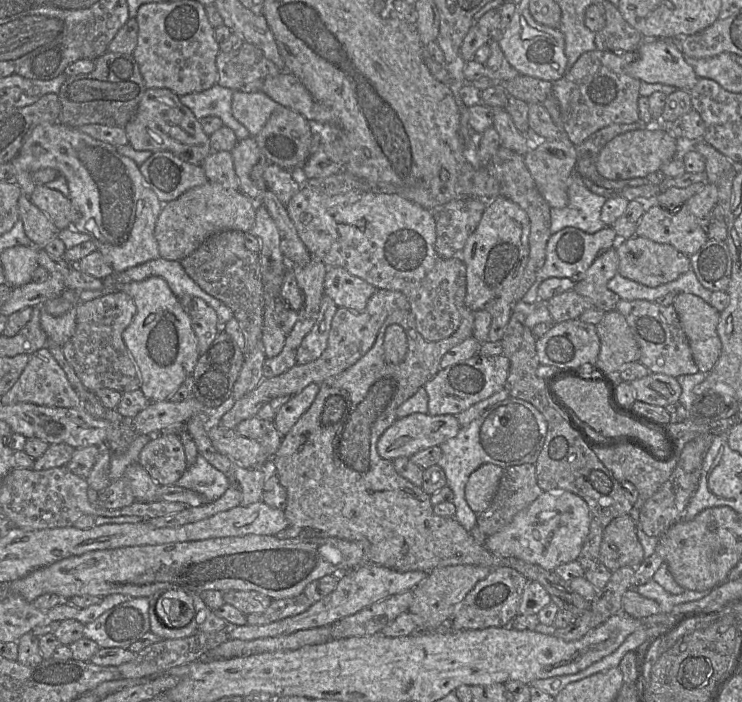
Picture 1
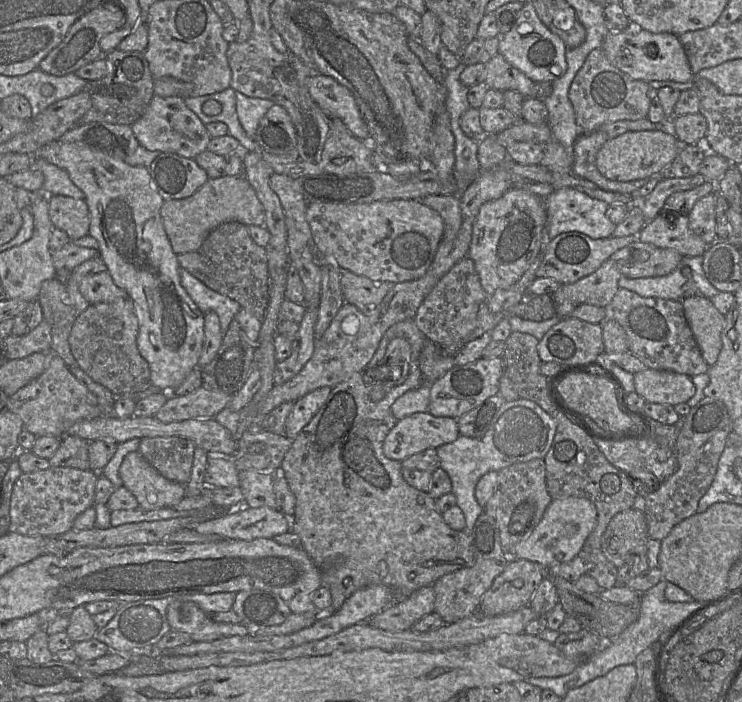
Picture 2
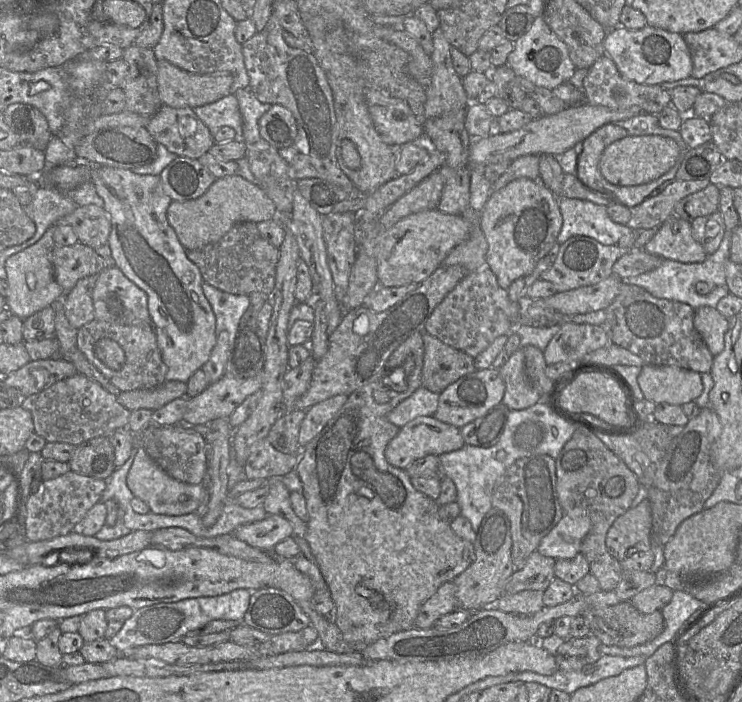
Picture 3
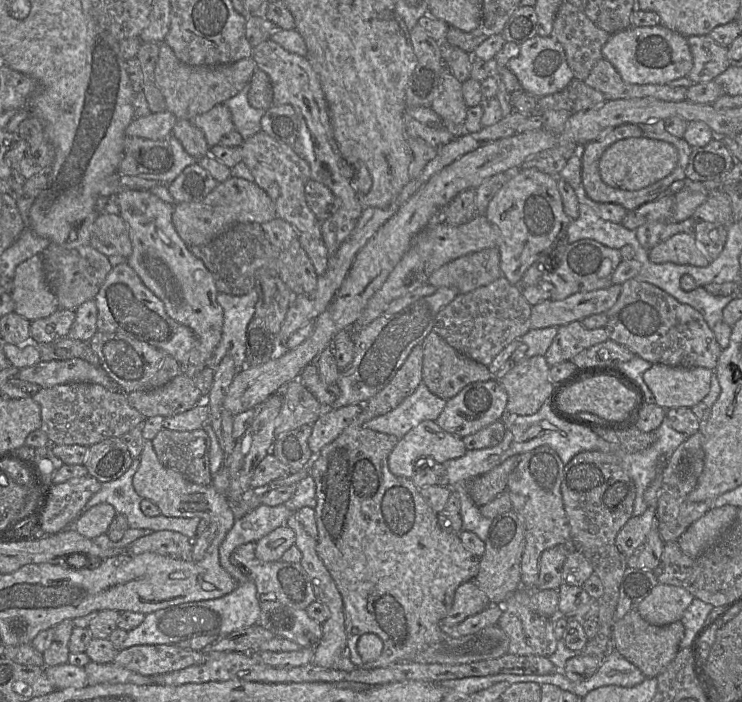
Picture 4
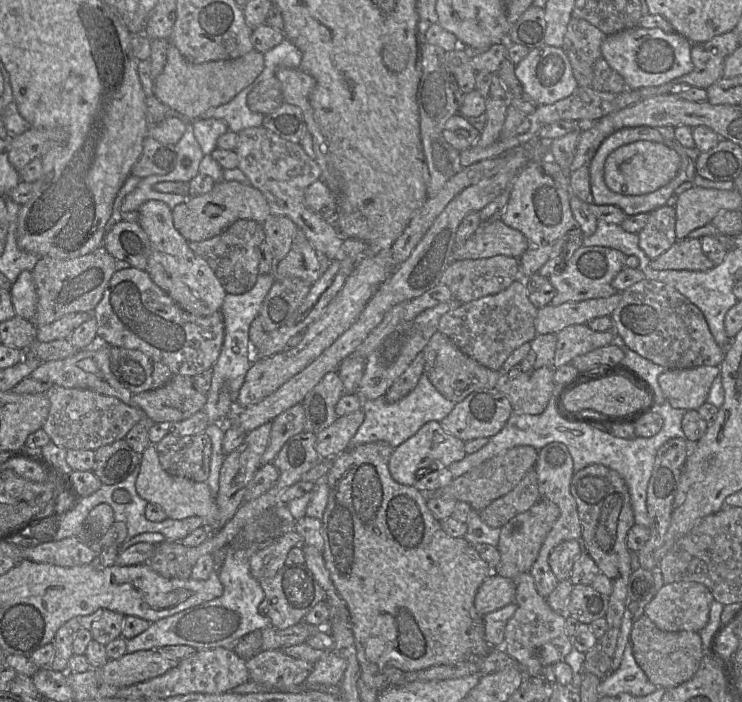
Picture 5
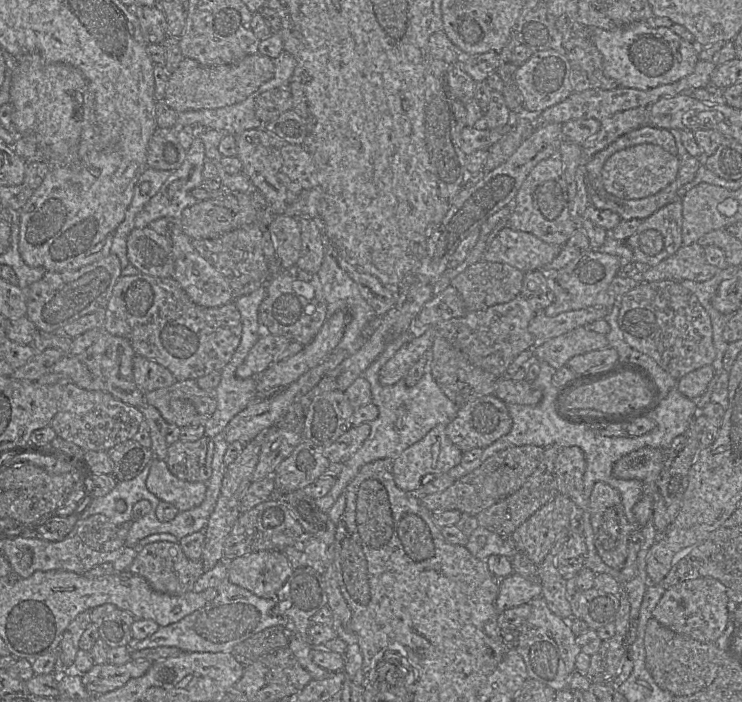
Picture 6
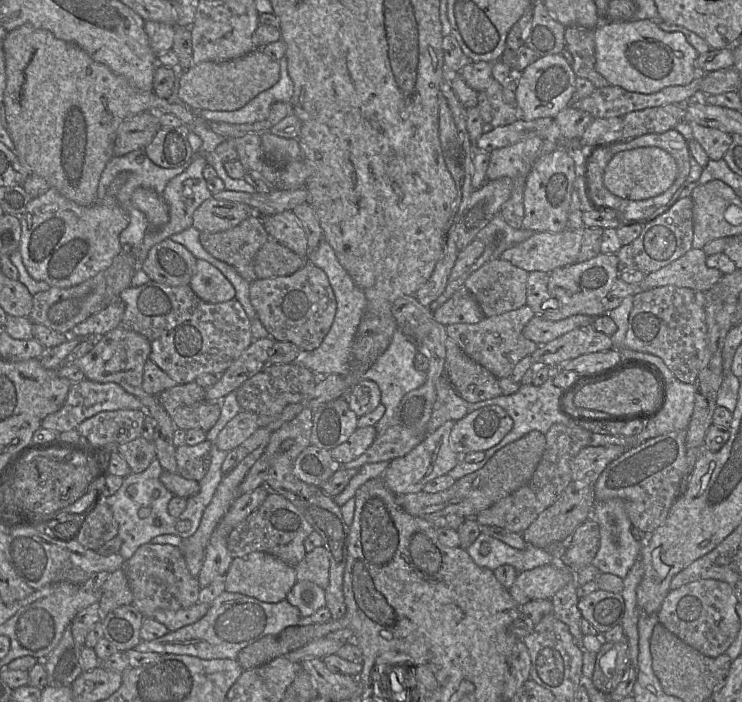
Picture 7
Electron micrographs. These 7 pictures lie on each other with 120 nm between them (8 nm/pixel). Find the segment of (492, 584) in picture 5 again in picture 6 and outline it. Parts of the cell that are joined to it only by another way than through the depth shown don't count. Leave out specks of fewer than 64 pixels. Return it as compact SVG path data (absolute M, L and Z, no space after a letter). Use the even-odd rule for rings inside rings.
M515 572L499 581L499 593L495 602L500 612L529 603L542 596L542 586L538 580L529 580Z

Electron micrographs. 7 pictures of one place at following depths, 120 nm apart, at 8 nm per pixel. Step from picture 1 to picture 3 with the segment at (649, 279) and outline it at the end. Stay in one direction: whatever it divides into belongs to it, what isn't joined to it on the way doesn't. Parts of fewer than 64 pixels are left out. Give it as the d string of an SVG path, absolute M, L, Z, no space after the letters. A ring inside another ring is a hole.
M631 248L614 263L612 272L621 280L638 276L656 269L663 259L648 253L644 248Z

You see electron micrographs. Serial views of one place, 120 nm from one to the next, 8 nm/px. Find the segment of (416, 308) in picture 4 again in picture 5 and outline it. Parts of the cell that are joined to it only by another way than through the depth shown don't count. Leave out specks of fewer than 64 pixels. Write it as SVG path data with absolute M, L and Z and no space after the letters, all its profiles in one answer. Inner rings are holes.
M453 298L448 302L424 310L412 320L402 320L365 359L364 374L356 394L362 400L384 397L387 390L409 367L416 356L423 352L431 337L438 331L441 317L459 305L461 303Z

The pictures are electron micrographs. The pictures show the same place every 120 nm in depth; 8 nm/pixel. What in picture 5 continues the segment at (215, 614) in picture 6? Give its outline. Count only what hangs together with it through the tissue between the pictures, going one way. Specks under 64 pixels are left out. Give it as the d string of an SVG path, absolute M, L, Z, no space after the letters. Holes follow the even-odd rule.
M266 541L246 549L226 547L225 558L219 568L219 577L224 586L220 597L192 606L174 615L152 622L147 630L127 640L127 652L159 649L169 645L189 645L197 650L215 647L232 648L232 644L244 635L268 628L271 620L261 611L264 591L251 575L249 559L260 549L269 545Z

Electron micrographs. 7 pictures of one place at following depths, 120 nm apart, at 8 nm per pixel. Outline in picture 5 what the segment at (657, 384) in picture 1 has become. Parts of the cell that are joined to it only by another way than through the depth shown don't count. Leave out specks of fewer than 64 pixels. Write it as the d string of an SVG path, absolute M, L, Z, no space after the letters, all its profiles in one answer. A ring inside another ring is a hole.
M718 366L666 369L659 375L658 383L673 408L697 410L707 402L712 383L719 374Z

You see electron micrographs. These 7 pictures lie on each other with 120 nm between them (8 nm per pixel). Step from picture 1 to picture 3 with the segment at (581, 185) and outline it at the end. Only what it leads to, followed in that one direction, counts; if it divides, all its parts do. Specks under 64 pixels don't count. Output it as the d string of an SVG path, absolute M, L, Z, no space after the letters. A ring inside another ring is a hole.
M559 197L558 206L563 219L562 227L557 237L558 244L562 244L573 236L587 236L603 245L616 245L622 236L633 232L627 224L614 222L607 214L607 206L568 197Z

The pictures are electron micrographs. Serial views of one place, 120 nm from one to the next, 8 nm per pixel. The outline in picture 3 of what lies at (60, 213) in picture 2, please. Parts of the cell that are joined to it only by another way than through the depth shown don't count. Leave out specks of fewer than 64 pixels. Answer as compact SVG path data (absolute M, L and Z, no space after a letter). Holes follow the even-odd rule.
M95 204L77 206L72 213L64 216L59 223L70 225L78 241L93 249L108 244L111 222L103 207Z

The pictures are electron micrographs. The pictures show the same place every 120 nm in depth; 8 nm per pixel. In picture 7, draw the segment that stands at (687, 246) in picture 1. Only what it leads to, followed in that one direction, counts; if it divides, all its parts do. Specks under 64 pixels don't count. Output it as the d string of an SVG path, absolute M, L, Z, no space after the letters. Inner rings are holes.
M692 248L680 258L644 276L638 283L642 291L672 285L705 293L723 274L706 265L707 256L702 249Z

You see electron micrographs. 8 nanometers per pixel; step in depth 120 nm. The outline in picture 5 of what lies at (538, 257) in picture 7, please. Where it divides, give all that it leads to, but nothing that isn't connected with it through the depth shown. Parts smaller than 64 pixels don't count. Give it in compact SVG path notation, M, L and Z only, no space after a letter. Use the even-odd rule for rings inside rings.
M501 220L481 225L463 245L454 243L453 261L481 259L498 255L519 258L527 249L528 240L520 231Z

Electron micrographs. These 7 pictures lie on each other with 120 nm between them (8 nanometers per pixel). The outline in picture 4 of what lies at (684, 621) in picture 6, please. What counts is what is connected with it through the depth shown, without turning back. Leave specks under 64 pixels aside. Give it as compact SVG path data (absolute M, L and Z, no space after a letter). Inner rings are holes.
M658 583L638 606L648 623L665 626L680 621L695 597L684 588Z

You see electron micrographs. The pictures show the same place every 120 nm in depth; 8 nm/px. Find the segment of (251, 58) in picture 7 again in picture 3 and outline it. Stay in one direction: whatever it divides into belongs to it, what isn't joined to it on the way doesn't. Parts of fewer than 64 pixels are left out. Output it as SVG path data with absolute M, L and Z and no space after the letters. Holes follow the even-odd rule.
M159 60L157 85L163 104L173 108L195 108L215 102L230 94L233 76L229 72L194 74Z

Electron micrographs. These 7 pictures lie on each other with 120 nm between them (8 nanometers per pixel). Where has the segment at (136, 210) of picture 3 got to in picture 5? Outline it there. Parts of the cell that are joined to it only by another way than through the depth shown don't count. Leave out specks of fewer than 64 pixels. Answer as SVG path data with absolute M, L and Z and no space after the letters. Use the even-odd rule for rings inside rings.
M149 200L137 212L138 224L150 240L146 271L153 282L192 314L208 316L221 310L227 292L206 260L190 249L188 241L174 227L172 209L162 201Z

